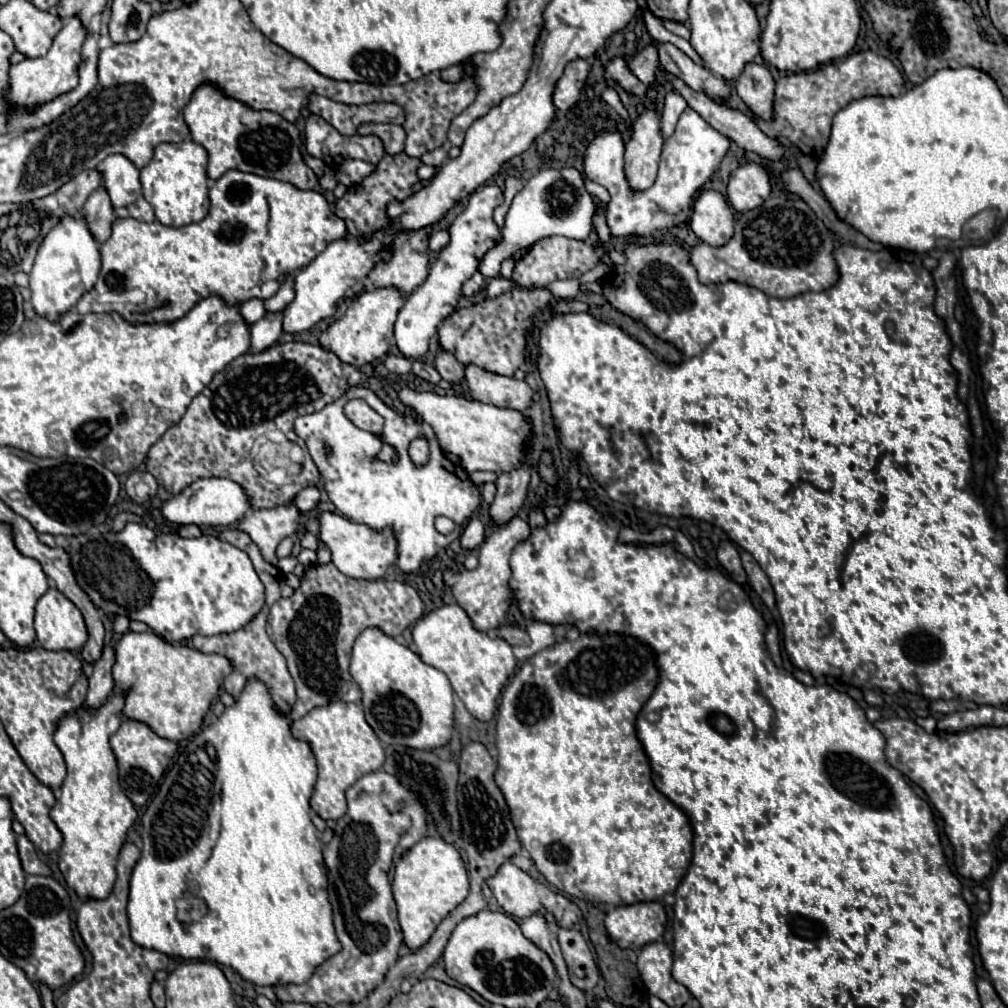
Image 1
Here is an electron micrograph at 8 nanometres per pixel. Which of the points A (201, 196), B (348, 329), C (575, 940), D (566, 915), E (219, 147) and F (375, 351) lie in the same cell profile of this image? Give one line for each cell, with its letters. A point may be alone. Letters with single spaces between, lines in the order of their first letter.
A
B F
C
D
E

